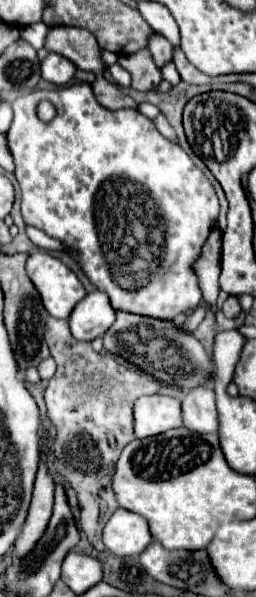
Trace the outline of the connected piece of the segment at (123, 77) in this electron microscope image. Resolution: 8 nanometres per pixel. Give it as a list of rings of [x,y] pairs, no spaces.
[[[118,63],[110,66],[109,71],[114,83],[118,86],[129,87],[131,85],[132,78],[130,73]]]

